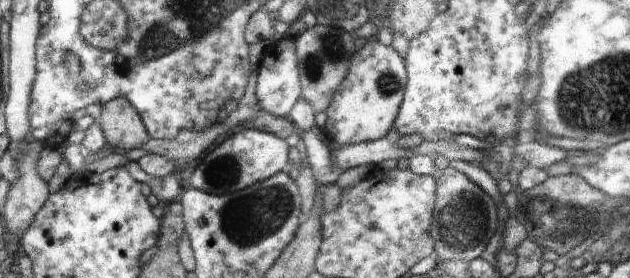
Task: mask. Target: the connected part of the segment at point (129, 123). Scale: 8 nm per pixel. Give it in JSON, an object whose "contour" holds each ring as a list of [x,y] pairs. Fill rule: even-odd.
{"contour":[[[116,97],[103,104],[100,122],[107,146],[134,150],[149,140],[148,128],[133,103],[124,97]]]}

